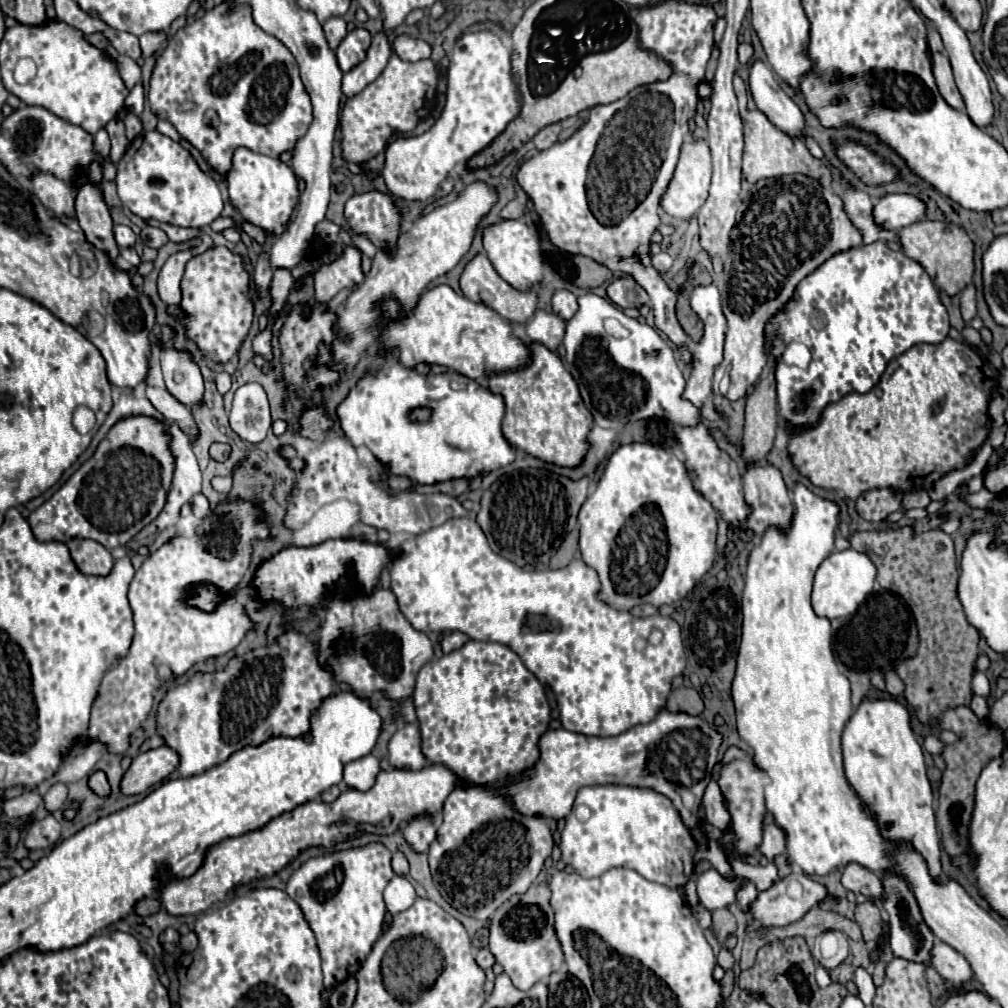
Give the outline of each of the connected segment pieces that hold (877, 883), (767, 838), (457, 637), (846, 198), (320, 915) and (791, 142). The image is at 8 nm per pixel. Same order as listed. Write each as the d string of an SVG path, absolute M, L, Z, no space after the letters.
M856 863L846 865L846 869L842 871L842 885L848 891L862 893L864 897L874 897L876 901L880 901L882 893L884 893L882 879L876 873L868 871L868 869L864 869L864 867L856 865Z
M766 825L764 827L764 837L762 837L762 843L758 847L758 851L768 859L772 861L776 855L784 853L786 849L786 839L784 839L784 833L778 825Z
M448 633L442 639L442 651L444 653L452 653L454 649L460 649L466 641L468 641L468 637L464 633Z
M846 189L842 195L844 211L850 217L852 225L862 233L864 245L870 245L874 241L898 241L894 231L886 231L878 227L872 219L872 199L856 189Z
M368 843L324 857L312 857L290 875L286 893L302 907L318 939L326 989L354 975L378 939L386 915L382 891L394 877L390 861L392 853L386 845Z
M758 109L746 111L742 121L744 121L744 163L742 163L742 175L744 175L744 179L748 183L756 183L760 179L778 177L778 175L802 173L802 175L808 175L808 177L820 181L822 187L830 187L830 183L832 183L830 169L824 165L824 161L820 161L820 159L810 155L810 151L806 149L802 139L794 139L788 133L782 133Z

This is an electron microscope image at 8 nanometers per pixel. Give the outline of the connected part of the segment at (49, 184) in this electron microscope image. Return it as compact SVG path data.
M38 171L30 177L36 197L58 217L74 215L74 189L70 183L54 177L52 173Z

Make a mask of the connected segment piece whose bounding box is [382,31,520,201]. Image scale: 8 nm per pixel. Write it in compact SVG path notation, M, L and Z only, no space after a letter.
M490 31L464 33L458 39L456 47L452 49L452 57L448 65L446 107L440 119L434 123L430 131L422 135L412 135L412 137L398 137L386 147L386 161L382 167L382 175L384 175L388 191L394 193L394 197L400 197L406 201L426 201L434 197L438 185L446 179L450 169L458 161L470 159L482 149L486 149L508 127L508 123L518 115L518 111L520 111L520 97L510 71L510 51L504 47L500 37Z

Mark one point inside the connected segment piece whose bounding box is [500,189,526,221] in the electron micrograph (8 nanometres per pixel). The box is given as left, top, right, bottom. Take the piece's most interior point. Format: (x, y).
(515, 209)

